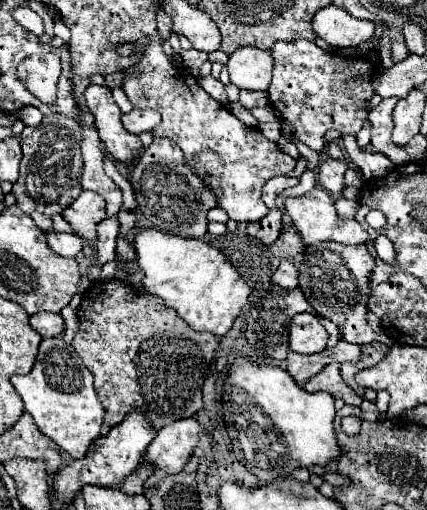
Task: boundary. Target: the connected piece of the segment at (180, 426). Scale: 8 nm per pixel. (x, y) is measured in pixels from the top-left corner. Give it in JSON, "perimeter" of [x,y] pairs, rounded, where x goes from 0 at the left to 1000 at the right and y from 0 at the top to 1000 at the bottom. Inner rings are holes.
{"perimeter":[[[454,820],[398,827],[379,843],[370,843],[365,859],[342,878],[342,894],[365,910],[365,918],[393,929],[417,929],[436,914],[454,875],[464,871],[464,847],[468,835]]]}

